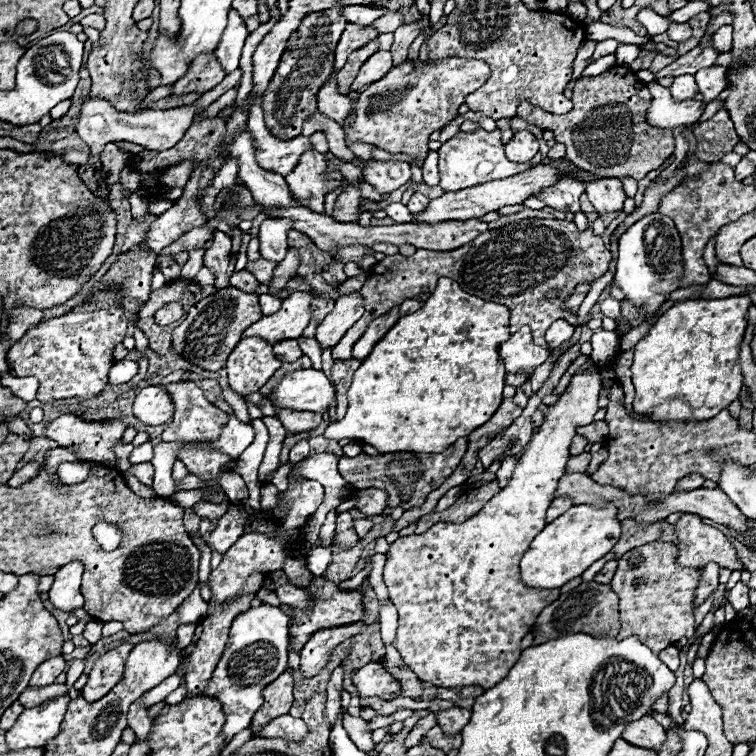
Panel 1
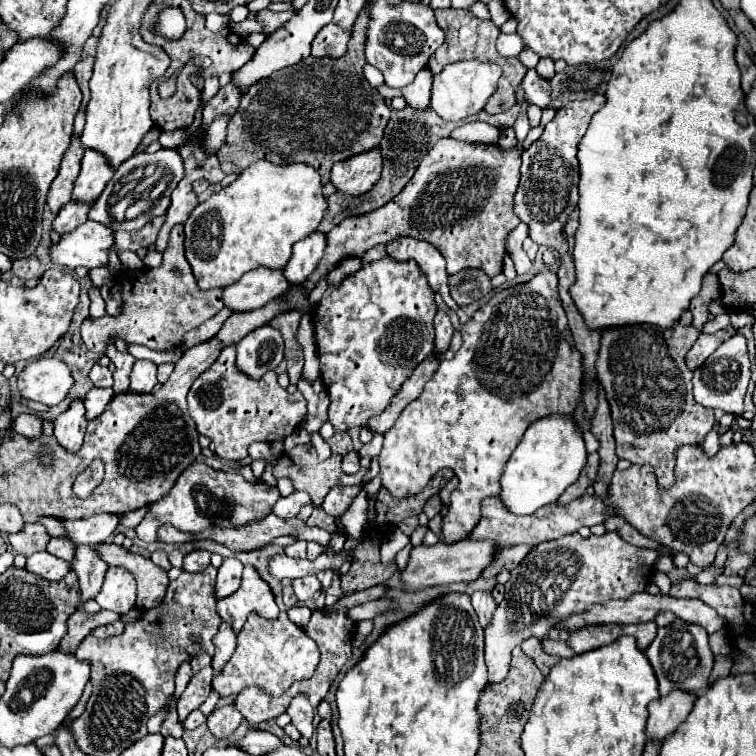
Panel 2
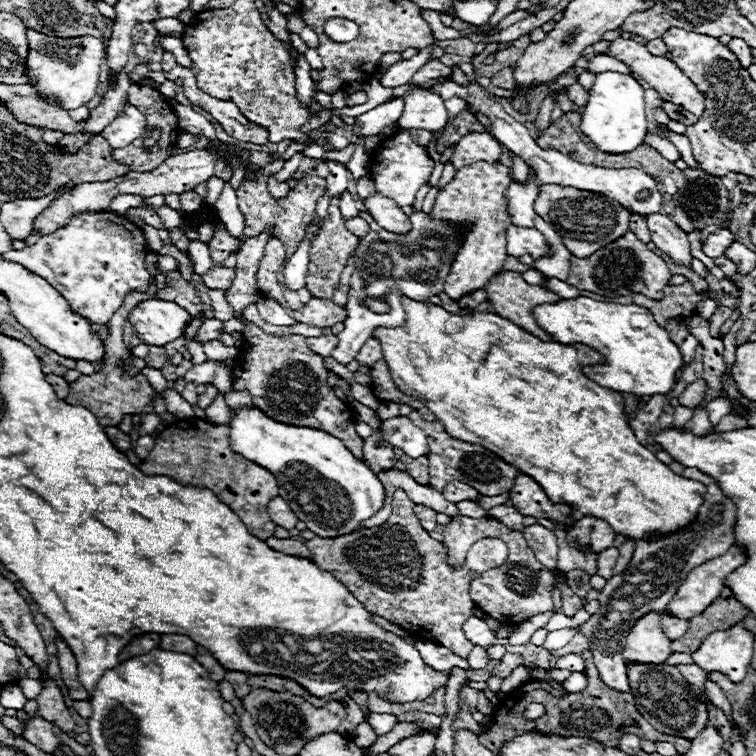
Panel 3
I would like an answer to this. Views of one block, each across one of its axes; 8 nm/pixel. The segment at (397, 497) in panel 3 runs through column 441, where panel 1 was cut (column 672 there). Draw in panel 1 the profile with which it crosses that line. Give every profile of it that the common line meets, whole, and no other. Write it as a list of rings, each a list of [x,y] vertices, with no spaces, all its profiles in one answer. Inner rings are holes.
[[[648,542],[644,546],[632,548],[618,560],[616,574],[610,582],[612,590],[620,598],[620,634],[618,638],[626,638],[626,634],[638,634],[646,646],[650,646],[654,652],[660,652],[668,646],[674,646],[682,636],[694,634],[694,592],[698,588],[702,576],[702,568],[682,568],[678,566],[678,546],[674,542]]]

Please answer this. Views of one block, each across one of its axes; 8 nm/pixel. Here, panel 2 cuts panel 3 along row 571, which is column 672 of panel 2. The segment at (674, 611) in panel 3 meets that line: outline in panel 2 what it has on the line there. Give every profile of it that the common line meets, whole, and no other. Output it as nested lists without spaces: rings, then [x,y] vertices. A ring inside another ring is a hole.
[[[674,690],[672,694],[652,702],[648,706],[648,712],[650,712],[648,718],[652,718],[648,720],[648,726],[646,726],[648,740],[662,742],[668,734],[674,734],[682,724],[682,720],[688,718],[694,706],[694,700],[696,700],[694,694]]]

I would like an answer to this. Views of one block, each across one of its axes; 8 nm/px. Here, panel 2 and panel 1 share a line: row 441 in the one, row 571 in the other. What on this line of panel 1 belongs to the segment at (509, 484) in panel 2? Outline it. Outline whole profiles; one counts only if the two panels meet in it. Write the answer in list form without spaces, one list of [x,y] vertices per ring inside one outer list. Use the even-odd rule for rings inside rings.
[[[608,502],[602,508],[590,504],[576,504],[550,524],[534,538],[528,552],[522,556],[520,570],[522,580],[528,586],[538,588],[562,588],[568,580],[580,576],[588,566],[606,556],[622,534],[622,520],[618,520],[618,508]]]

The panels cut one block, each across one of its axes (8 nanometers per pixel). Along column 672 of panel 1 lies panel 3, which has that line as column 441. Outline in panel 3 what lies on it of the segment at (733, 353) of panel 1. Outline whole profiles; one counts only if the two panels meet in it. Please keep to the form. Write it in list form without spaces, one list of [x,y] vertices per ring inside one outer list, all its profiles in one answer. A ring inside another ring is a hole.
[[[406,296],[400,298],[404,310],[406,310],[406,322],[398,328],[378,328],[374,330],[374,338],[382,344],[382,358],[388,364],[390,376],[394,378],[394,382],[398,384],[398,388],[404,394],[410,394],[412,398],[420,400],[432,414],[436,414],[436,418],[444,424],[446,432],[458,440],[464,442],[476,442],[482,444],[484,448],[492,450],[494,454],[502,456],[502,460],[506,460],[508,464],[516,466],[520,472],[532,476],[548,494],[548,498],[552,502],[560,502],[560,504],[568,504],[572,506],[572,516],[569,526],[573,526],[576,520],[580,520],[584,514],[592,514],[596,518],[604,518],[616,534],[634,538],[634,540],[644,540],[648,534],[672,534],[678,528],[686,526],[690,520],[696,518],[700,504],[704,502],[704,492],[706,486],[702,486],[700,482],[682,478],[678,474],[674,474],[666,464],[662,464],[650,450],[646,450],[636,438],[634,432],[628,426],[628,420],[624,416],[624,406],[622,406],[622,398],[618,392],[610,390],[610,388],[602,388],[600,384],[596,384],[594,380],[586,378],[580,370],[582,364],[598,364],[602,362],[600,354],[594,352],[592,348],[576,342],[576,344],[558,344],[558,342],[542,342],[540,338],[524,332],[520,326],[516,326],[514,322],[500,318],[498,314],[490,314],[490,312],[468,312],[468,314],[452,314],[446,312],[442,306],[430,304],[430,302],[414,302]]]

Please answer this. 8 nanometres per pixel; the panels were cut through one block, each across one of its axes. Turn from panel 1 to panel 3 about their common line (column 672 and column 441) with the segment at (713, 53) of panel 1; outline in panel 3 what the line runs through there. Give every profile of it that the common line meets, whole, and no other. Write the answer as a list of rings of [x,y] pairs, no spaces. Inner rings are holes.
[[[432,60],[432,62],[426,62],[414,76],[412,76],[412,84],[420,84],[420,86],[424,86],[426,82],[430,82],[430,80],[434,80],[434,78],[446,78],[446,76],[450,76],[452,74],[452,70],[446,66],[446,64],[442,64],[440,60]]]

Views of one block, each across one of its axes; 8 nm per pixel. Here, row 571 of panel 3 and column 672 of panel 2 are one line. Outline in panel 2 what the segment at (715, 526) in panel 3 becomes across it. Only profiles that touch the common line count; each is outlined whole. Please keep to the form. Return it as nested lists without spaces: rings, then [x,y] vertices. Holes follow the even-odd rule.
[[[676,620],[666,628],[658,628],[658,636],[646,648],[646,656],[654,666],[654,672],[660,684],[660,696],[670,694],[672,690],[688,690],[690,694],[698,694],[698,692],[704,692],[710,684],[708,680],[710,680],[714,656],[708,646],[708,632],[702,630],[702,626],[698,624]]]

